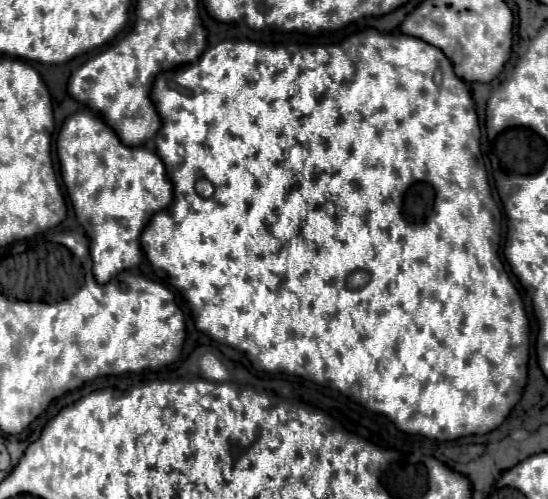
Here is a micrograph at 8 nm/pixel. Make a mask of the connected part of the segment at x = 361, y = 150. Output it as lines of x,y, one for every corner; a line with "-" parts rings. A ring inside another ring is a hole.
369,27
365,31
359,31
359,33
353,33
347,39
343,39
341,43
335,43
335,45
301,45
301,43
293,43
291,41
287,45
267,47
267,45
257,45
253,41
223,41
223,43
217,43
215,47
209,47
195,63
189,63
189,65
183,65
183,67
177,67
177,69
171,69
171,71
163,71
155,79
155,85
153,85
153,91
151,91
151,99
153,99
153,103
155,103
155,107
157,107
161,119
163,119
163,127
159,129
159,133
155,137
155,145
157,145
159,157
165,163
167,175
169,175
169,179
173,183
173,203
165,209
165,215
163,215
163,211
159,211
159,213
155,213
151,217
147,229
141,235
141,247
143,247
145,255
147,255
147,259
151,261
157,276
167,281
171,287
177,287
179,291
183,291
183,297
187,297
187,301
191,303
195,327
199,331
211,335
213,339
217,339
217,341
221,341
225,345
231,345
231,347
243,351
249,357
249,361
253,363
253,367
259,369
259,371
285,371
285,373
293,373
293,375
311,379
315,383
321,383
327,377
321,385
335,387
341,393
345,393
347,397
351,397
351,399
359,401
361,405
365,405
367,409
387,415
405,433
413,433
413,435
421,433
421,435
425,435
429,439
433,437
433,439
451,439
453,441
453,439
465,437
465,435
489,433
489,431
497,429
505,421
509,411
517,405
519,397
523,395
523,389
525,389
525,383
527,383
529,321
527,321
527,313
525,313
523,301
521,301
515,285
513,285
507,271
505,271
503,261
499,259
500,224
503,214
497,203
493,201
493,197
491,197
487,171
485,171
483,157
481,157
481,147
479,147
481,145
479,143
481,131
479,131
479,121
477,121
477,111
475,111
475,101
473,101
473,95
471,95
471,87
469,87
469,83
465,83
463,79
459,79
453,73
451,61
445,57
445,53
439,47
429,45
423,39
417,39
417,37
411,37
411,35
403,35
403,33
379,33
373,27
-
201,175
205,179
209,179
213,183
213,187
215,187
215,193
209,199
203,199
203,197
199,197
195,193
195,181

